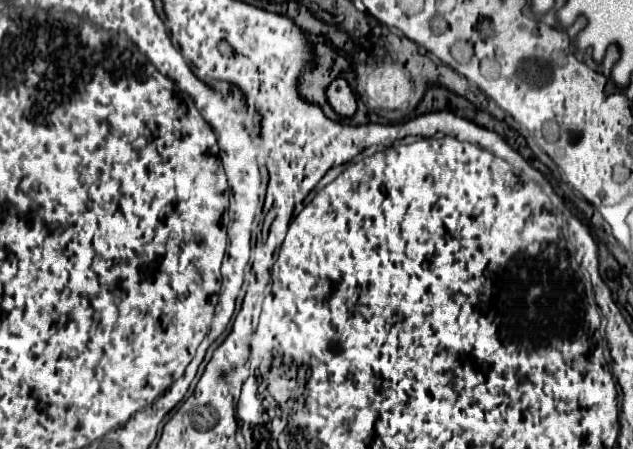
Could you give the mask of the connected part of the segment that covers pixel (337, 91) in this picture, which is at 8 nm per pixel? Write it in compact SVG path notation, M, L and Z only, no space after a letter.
M337 78L331 82L331 86L327 90L327 98L337 114L353 116L353 112L357 108L357 100L355 100L355 94L345 78Z

